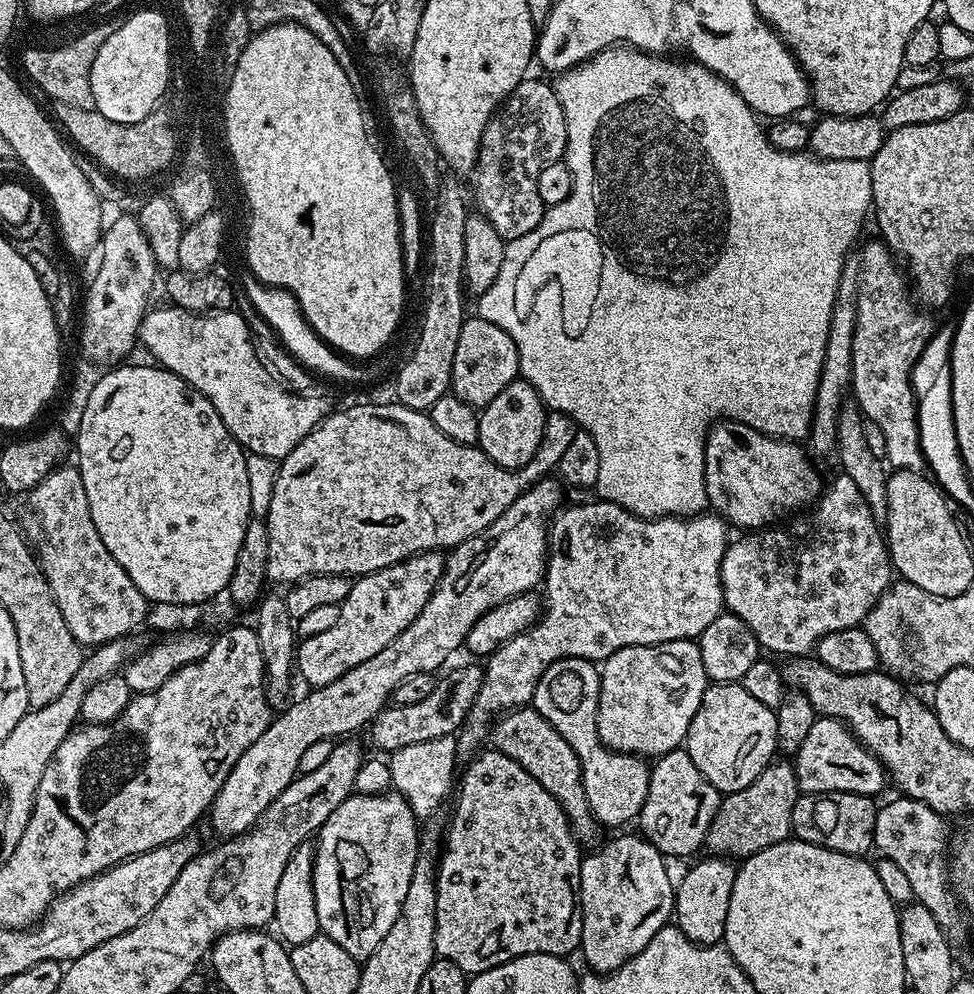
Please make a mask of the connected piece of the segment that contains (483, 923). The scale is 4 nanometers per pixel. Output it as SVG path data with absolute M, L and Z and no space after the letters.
M495 750L487 751L488 752L481 751L479 755L467 765L467 768L469 768L464 774L464 781L462 781L461 784L459 781L458 792L460 788L460 797L456 800L456 809L452 812L452 821L449 822L448 828L446 824L446 843L439 853L438 867L436 869L436 956L439 957L439 959L454 962L462 971L469 974L485 972L494 966L505 964L514 958L525 956L526 954L538 954L541 952L542 954L554 954L555 956L562 956L565 958L571 957L571 952L573 951L575 953L580 947L580 935L582 934L582 914L580 913L580 862L582 859L582 848L576 839L576 835L572 833L572 827L566 818L566 814L562 810L562 806L554 798L554 794L550 794L550 790L546 790L546 786L542 786L542 782L538 782L538 778L534 778L526 770L522 770L522 766L518 766L518 762L514 762L514 758L510 758L506 754L502 754Z

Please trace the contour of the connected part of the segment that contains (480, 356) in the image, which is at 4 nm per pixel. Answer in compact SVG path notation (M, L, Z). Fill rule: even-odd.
M479 316L467 317L459 331L458 345L452 363L453 395L462 398L475 408L489 404L520 374L517 346L500 326Z

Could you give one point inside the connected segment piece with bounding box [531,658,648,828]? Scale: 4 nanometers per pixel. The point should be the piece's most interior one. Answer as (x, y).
(567, 695)

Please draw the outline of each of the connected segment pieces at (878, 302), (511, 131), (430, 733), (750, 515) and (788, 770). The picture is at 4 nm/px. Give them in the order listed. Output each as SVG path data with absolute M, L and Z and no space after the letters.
M875 239L858 256L860 296L856 300L850 392L856 395L854 403L863 412L865 421L878 426L886 437L883 459L893 469L919 472L925 467L925 462L924 451L920 448L916 394L912 391L912 368L932 337L934 323L926 313L916 312L917 305L910 295L905 273L898 267L883 239Z
M532 79L521 80L520 85L502 101L490 118L480 139L476 167L470 176L472 188L476 191L476 204L480 207L477 208L479 215L486 217L505 242L522 238L522 234L530 234L530 230L534 230L542 222L546 206L538 196L538 174L542 174L547 164L561 159L568 150L566 118L562 102L558 102L555 87L544 80Z
M468 664L465 668L456 668L453 672L445 671L437 679L434 690L430 690L427 698L413 704L392 704L376 715L370 725L372 744L381 748L384 754L402 750L415 744L431 744L434 740L442 740L459 733L464 727L468 711L474 706L481 686L484 685L484 668L481 665Z
M722 419L713 424L705 440L705 490L711 511L733 529L760 530L791 517L795 508L807 509L819 497L822 483L815 466L808 461L809 453L804 453L800 447L799 443L791 440L776 440L756 432L737 420Z
M791 763L768 764L750 787L727 793L721 799L720 809L708 828L706 848L712 851L709 853L720 858L732 858L732 855L747 858L753 852L761 852L789 839L792 836L794 802L799 795L801 790L796 781L795 767Z

